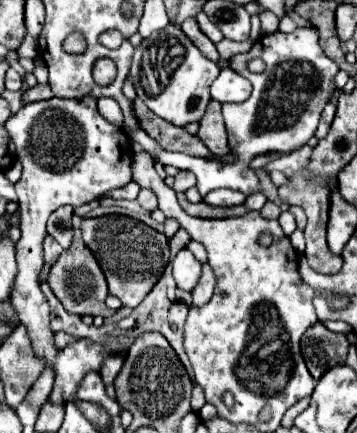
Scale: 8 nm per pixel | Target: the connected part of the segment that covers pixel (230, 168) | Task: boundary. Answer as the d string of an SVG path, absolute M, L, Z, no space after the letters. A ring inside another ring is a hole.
M296 28L290 34L266 34L254 42L254 46L246 54L236 54L228 60L228 66L248 78L254 86L252 96L244 100L242 104L222 104L222 114L228 128L228 144L230 144L230 156L232 160L218 162L218 160L204 160L204 158L192 158L188 154L180 152L168 152L160 150L148 134L138 130L134 134L136 142L148 152L154 154L160 164L172 164L176 168L192 170L198 178L198 190L202 196L206 196L212 190L218 188L230 188L244 192L244 196L250 196L260 190L260 180L256 176L256 170L250 168L252 160L266 152L294 152L302 148L316 132L322 108L332 98L336 84L334 76L338 74L338 66L334 60L330 60L322 48L318 46L318 32L316 28ZM252 58L262 58L266 62L266 70L260 74L252 74L246 68L246 62Z

